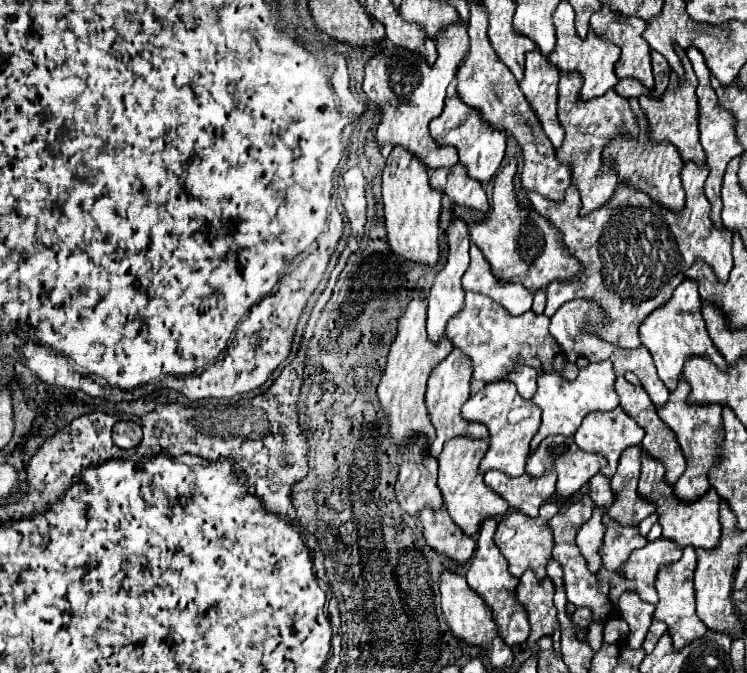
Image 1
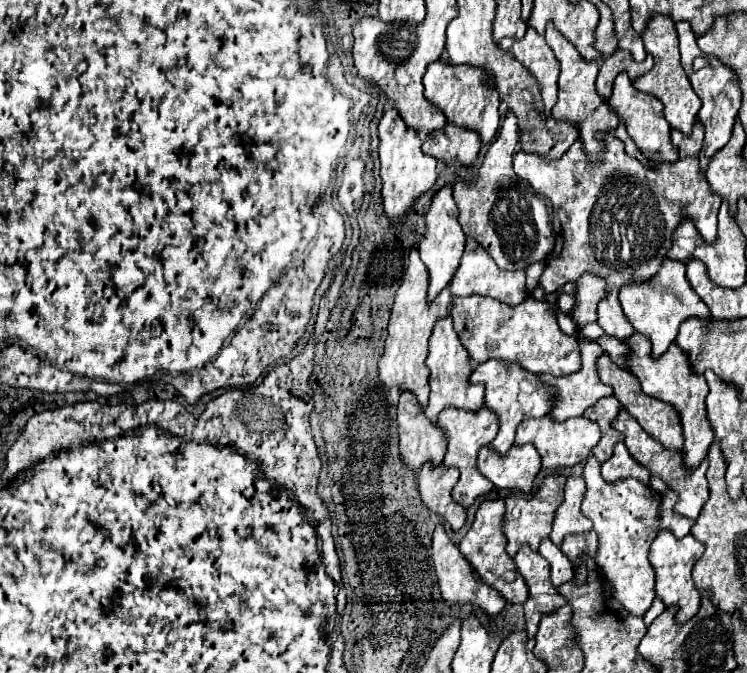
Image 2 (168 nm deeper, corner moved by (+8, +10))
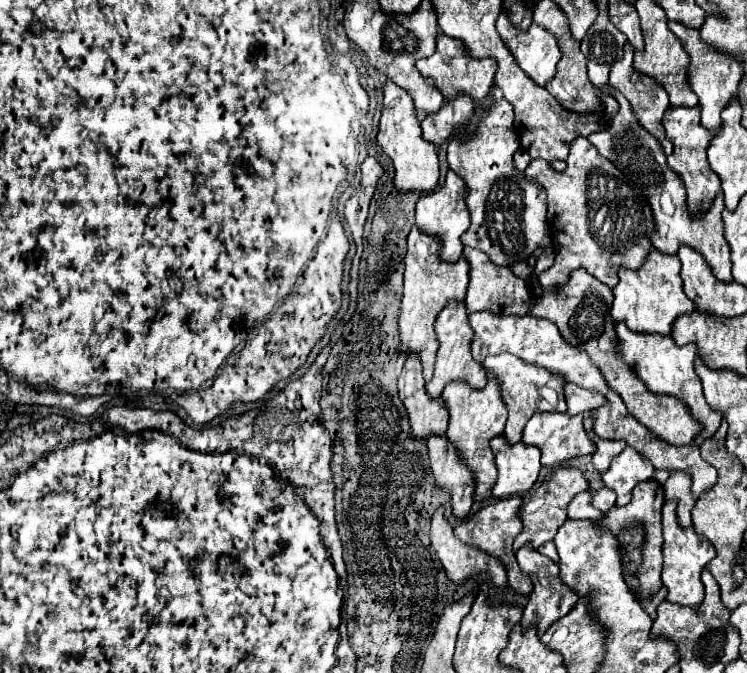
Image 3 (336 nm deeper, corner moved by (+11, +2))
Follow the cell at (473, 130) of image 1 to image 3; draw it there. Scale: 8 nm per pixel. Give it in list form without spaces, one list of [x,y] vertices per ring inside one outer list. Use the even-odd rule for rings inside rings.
[[[439,34],[435,54],[429,56],[429,58],[417,60],[417,70],[421,72],[423,78],[433,80],[435,88],[443,94],[445,100],[455,100],[457,96],[465,94],[473,102],[483,102],[489,96],[489,92],[495,84],[493,76],[495,76],[497,64],[495,64],[495,60],[489,60],[489,58],[473,60],[471,56],[465,56],[465,50],[461,48],[461,42],[457,42],[453,38],[447,38],[445,34]]]

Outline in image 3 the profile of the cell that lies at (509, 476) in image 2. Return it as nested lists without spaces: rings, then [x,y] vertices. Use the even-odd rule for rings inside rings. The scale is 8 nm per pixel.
[[[493,438],[491,450],[497,464],[497,480],[491,488],[491,494],[495,498],[501,496],[513,496],[529,492],[535,484],[541,464],[541,452],[539,448],[527,446],[527,444],[505,444],[505,438]]]

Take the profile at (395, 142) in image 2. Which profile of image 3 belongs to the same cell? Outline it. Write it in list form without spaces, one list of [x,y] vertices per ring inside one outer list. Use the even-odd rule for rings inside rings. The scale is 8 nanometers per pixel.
[[[391,80],[385,84],[385,100],[383,100],[383,114],[379,122],[377,144],[381,150],[393,160],[395,178],[393,184],[399,192],[423,192],[433,190],[439,182],[439,164],[437,164],[437,148],[427,144],[421,136],[421,126],[417,120],[417,112],[413,112],[413,102],[405,90],[397,88]]]

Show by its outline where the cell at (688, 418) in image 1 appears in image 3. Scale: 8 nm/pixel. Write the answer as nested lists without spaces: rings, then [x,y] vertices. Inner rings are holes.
[[[617,322],[615,330],[617,330],[617,356],[637,374],[639,380],[643,380],[649,392],[675,396],[689,408],[691,416],[701,424],[701,432],[695,436],[693,444],[701,446],[707,438],[711,438],[713,432],[717,432],[717,426],[721,424],[721,416],[717,416],[717,412],[709,412],[709,404],[705,404],[701,392],[701,380],[693,370],[693,360],[697,352],[695,344],[677,346],[671,336],[633,336],[633,332],[629,332],[621,322]]]

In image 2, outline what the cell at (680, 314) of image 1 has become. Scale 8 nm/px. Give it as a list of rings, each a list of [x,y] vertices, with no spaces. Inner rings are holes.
[[[664,258],[664,264],[660,266],[658,274],[652,276],[652,280],[630,282],[630,284],[622,286],[618,292],[618,298],[620,298],[626,318],[632,322],[634,330],[650,338],[654,356],[660,356],[666,352],[666,348],[674,342],[678,328],[684,320],[692,318],[692,316],[700,316],[706,320],[710,318],[708,308],[702,304],[700,296],[696,296],[696,292],[692,290],[692,286],[686,280],[686,266],[682,262],[670,260],[670,258]]]

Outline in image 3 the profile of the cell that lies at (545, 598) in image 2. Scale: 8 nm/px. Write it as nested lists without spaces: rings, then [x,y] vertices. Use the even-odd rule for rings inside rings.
[[[525,544],[525,548],[521,548],[517,552],[517,562],[519,562],[521,572],[525,572],[531,578],[531,584],[533,584],[533,592],[529,596],[529,602],[527,602],[525,610],[523,610],[521,626],[525,630],[535,626],[537,636],[541,636],[549,628],[549,624],[553,624],[553,620],[559,620],[561,616],[565,616],[573,608],[573,604],[579,600],[579,596],[575,596],[573,590],[569,590],[569,588],[565,588],[565,584],[561,584],[559,566],[553,564],[547,556],[543,556],[537,550],[529,548],[529,544]]]

